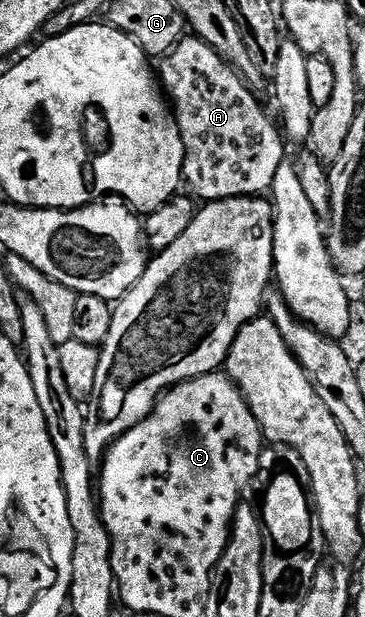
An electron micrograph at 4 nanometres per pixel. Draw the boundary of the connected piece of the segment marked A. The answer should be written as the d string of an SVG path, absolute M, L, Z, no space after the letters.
M195 35L185 36L184 40L179 41L173 49L159 62L158 80L162 86L163 92L166 94L167 100L170 102L170 108L176 115L176 122L180 128L182 135L182 143L184 144L184 176L183 180L193 189L191 192L195 194L201 202L221 201L222 199L230 199L231 197L258 197L267 194L274 183L274 175L278 175L278 167L286 160L286 142L282 136L282 129L279 124L260 106L260 101L255 92L249 88L249 85L224 61L222 55L214 47L208 46L202 38Z

